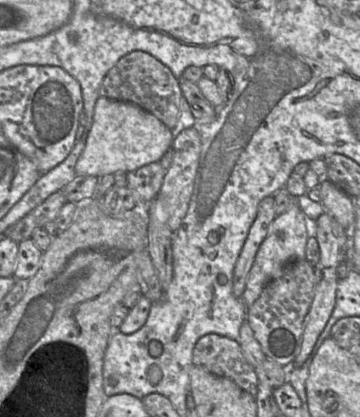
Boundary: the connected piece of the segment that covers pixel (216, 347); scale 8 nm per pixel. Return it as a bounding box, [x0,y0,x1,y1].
[193,333,258,398]

